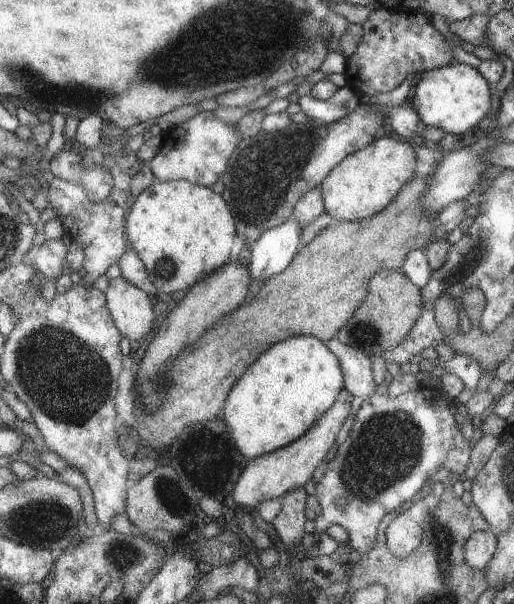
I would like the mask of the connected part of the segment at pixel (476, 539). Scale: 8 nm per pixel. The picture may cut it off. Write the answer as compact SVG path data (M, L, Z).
M490 529L478 530L465 543L463 549L464 561L474 569L484 570L496 553L496 548L496 534Z

